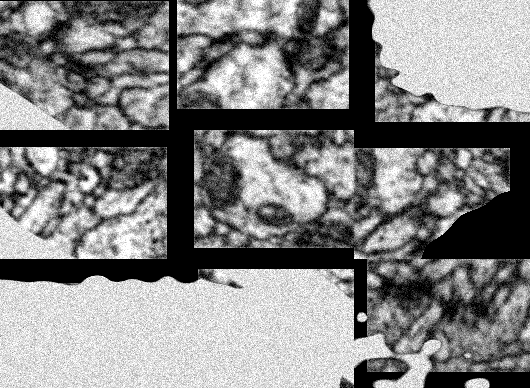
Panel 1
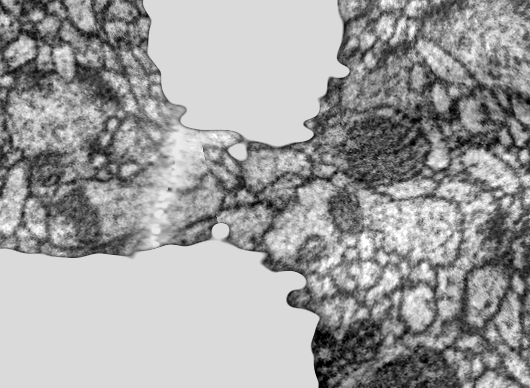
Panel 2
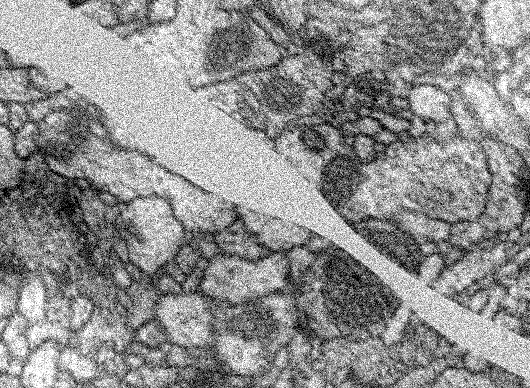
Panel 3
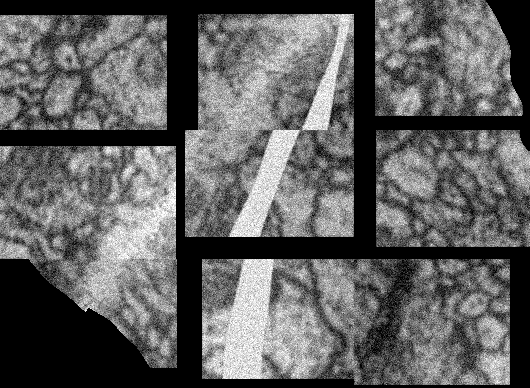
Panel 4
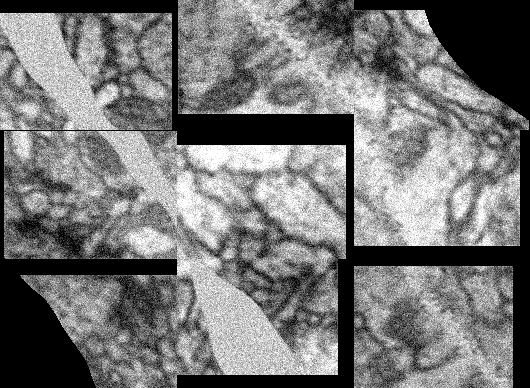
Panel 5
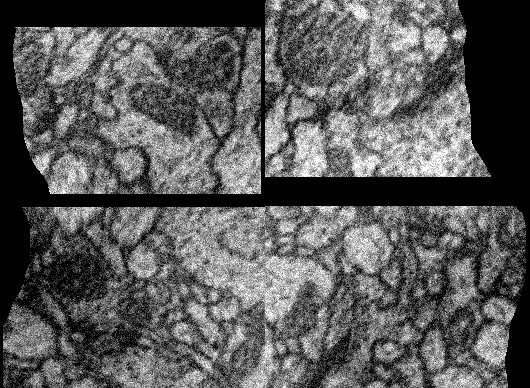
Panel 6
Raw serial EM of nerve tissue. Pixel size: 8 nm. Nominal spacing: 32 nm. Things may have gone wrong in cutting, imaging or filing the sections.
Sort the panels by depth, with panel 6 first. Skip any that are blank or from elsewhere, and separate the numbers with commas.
6, 4, 3, 5, 2, 1

